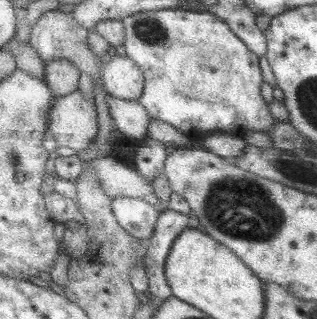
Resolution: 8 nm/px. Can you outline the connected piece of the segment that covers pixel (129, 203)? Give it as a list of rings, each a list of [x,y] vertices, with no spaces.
[[[131,197],[112,199],[115,218],[119,225],[139,239],[151,239],[156,231],[161,212],[147,201]]]

